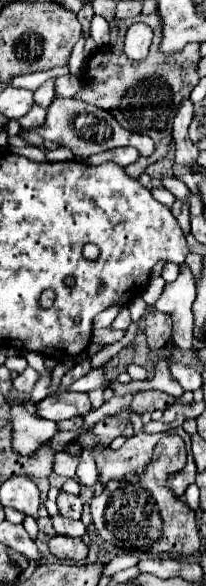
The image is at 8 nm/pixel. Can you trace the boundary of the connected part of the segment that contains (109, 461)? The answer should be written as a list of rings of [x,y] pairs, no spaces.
[[[174,428],[174,430],[168,430],[164,434],[138,432],[136,436],[128,438],[124,442],[124,446],[118,448],[118,450],[112,450],[110,446],[104,448],[104,450],[92,450],[90,454],[94,456],[100,484],[106,486],[106,482],[110,482],[114,478],[122,480],[126,474],[142,472],[148,466],[150,458],[152,458],[154,446],[166,434],[180,434],[184,438],[184,442],[186,442],[188,452],[190,452],[190,436],[184,432],[184,428]]]

